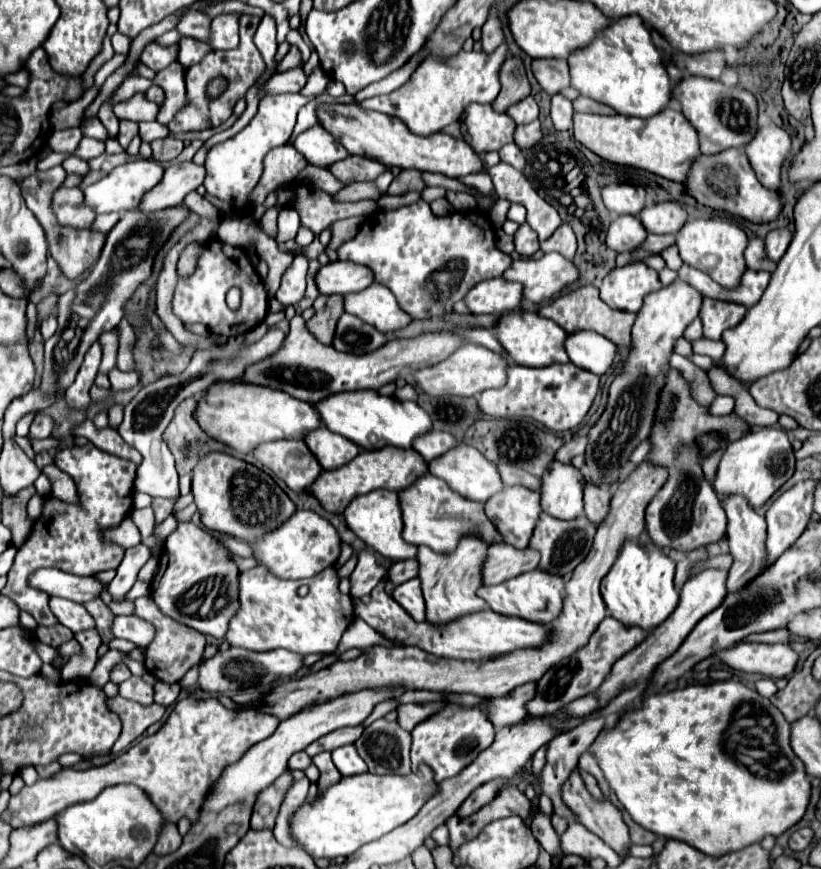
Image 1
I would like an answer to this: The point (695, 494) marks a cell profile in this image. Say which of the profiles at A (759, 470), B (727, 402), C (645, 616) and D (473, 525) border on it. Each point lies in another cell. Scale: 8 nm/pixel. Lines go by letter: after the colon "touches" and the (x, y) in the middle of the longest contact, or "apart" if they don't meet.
A: touches (739, 438)
B: touches (719, 415)
C: touches (657, 544)
D: apart

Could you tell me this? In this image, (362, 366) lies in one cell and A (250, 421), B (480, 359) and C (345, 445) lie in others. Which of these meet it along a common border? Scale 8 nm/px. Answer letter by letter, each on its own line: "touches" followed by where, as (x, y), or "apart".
A: touches (277, 389)
B: touches (438, 361)
C: apart

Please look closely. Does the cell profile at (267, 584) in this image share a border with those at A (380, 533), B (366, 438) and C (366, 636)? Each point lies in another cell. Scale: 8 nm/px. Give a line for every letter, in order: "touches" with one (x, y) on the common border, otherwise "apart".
A: apart
B: apart
C: touches (343, 634)

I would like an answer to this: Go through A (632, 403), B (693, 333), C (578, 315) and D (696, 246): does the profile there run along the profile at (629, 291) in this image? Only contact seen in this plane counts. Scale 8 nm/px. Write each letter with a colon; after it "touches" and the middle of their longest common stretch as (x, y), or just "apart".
A: touches (646, 295)
B: apart
C: touches (612, 307)
D: apart

